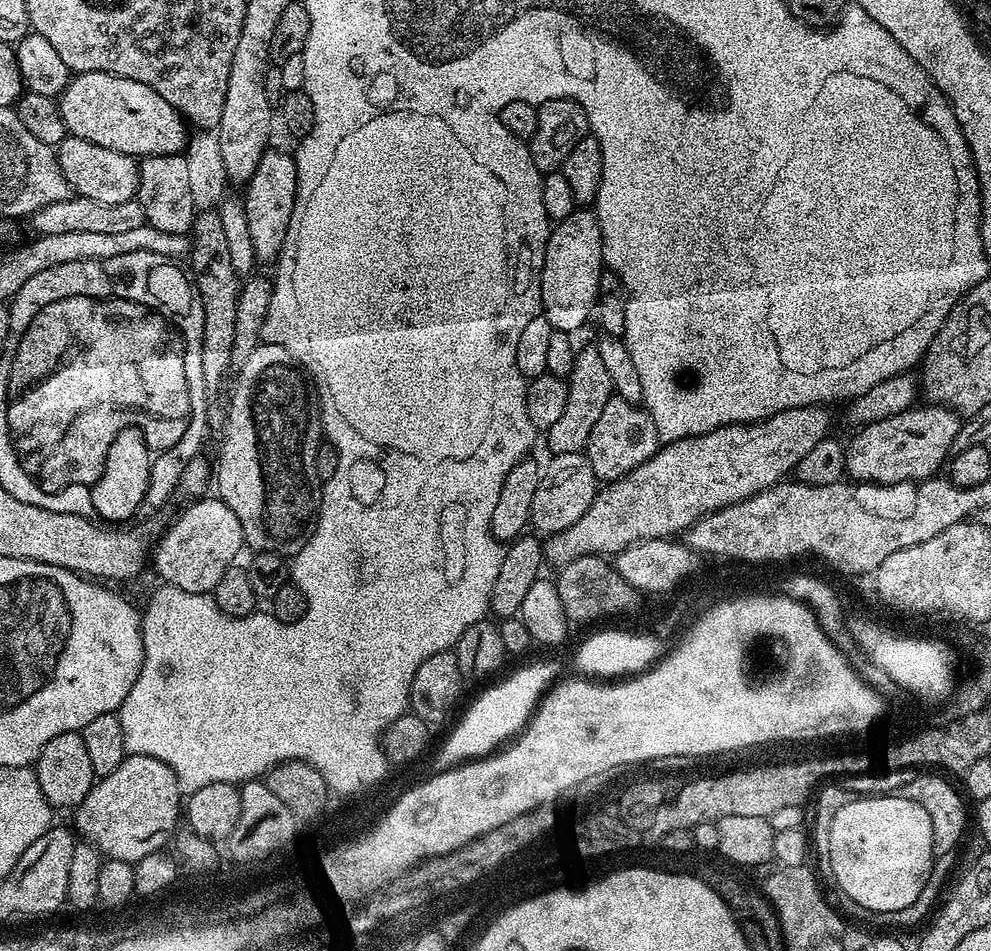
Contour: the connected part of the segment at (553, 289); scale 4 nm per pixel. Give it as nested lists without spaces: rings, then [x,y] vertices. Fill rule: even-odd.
[[[593,211],[572,212],[551,229],[540,275],[540,302],[541,313],[554,330],[574,334],[591,319],[603,271],[601,228]]]

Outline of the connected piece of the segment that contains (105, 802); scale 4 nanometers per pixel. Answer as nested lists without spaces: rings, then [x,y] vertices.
[[[129,754],[118,766],[118,770],[114,770],[114,774],[106,774],[97,779],[90,794],[86,794],[86,798],[74,809],[74,816],[75,831],[100,851],[101,857],[135,865],[136,861],[146,858],[146,854],[161,851],[165,847],[164,843],[168,839],[169,843],[177,833],[176,823],[179,820],[181,823],[182,820],[182,793],[178,786],[178,778],[174,770],[170,770],[166,762],[158,762],[158,758]]]

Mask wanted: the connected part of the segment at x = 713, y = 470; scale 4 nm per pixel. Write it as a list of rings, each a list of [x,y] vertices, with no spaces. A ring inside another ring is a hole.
[[[811,404],[782,410],[754,424],[728,424],[701,436],[665,443],[630,475],[605,483],[578,522],[547,537],[547,563],[563,566],[577,556],[615,554],[639,540],[676,538],[679,532],[687,533],[701,516],[773,488],[787,472],[795,473],[798,462],[818,442],[829,439],[832,416],[828,412],[827,407]]]

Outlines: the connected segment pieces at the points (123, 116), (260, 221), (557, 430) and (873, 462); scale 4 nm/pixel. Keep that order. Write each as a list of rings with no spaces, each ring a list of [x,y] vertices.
[[[109,72],[73,75],[58,97],[58,107],[69,136],[86,138],[94,146],[106,146],[106,150],[118,150],[127,156],[183,153],[189,143],[190,128],[180,111],[170,106],[158,90],[150,90],[134,78]]]
[[[275,150],[264,152],[243,192],[242,201],[254,254],[261,265],[271,265],[279,257],[282,242],[286,242],[286,230],[290,230],[290,214],[294,214],[296,162],[293,153]]]
[[[594,346],[584,349],[581,347],[575,353],[573,370],[566,379],[568,381],[566,410],[562,410],[562,418],[558,418],[558,422],[554,422],[554,426],[546,430],[549,453],[558,455],[583,453],[587,449],[590,430],[594,430],[594,422],[598,422],[606,402],[610,402],[614,395],[610,373],[606,371],[606,365],[602,362],[602,354],[598,354]]]
[[[929,403],[927,406],[924,406],[928,408],[920,407],[921,406],[913,406],[907,408],[902,414],[894,414],[894,418],[882,418],[882,422],[863,425],[863,427],[857,431],[860,433],[858,433],[852,441],[847,441],[847,475],[851,477],[853,481],[866,484],[904,486],[909,482],[931,480],[939,473],[936,471],[938,471],[940,467],[940,471],[945,467],[946,461],[954,449],[954,438],[958,438],[958,430],[962,423],[961,417],[953,412],[951,408],[945,408],[934,403]]]

